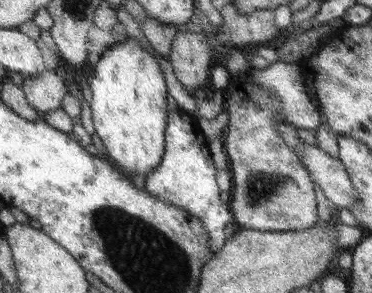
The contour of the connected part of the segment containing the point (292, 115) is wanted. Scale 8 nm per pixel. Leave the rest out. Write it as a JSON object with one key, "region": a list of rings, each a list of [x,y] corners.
{"region":[[[300,62],[272,63],[265,69],[251,71],[250,79],[265,87],[265,91],[271,91],[271,95],[279,95],[279,99],[283,101],[283,117],[287,123],[315,132],[323,123],[322,114],[304,84]]]}

